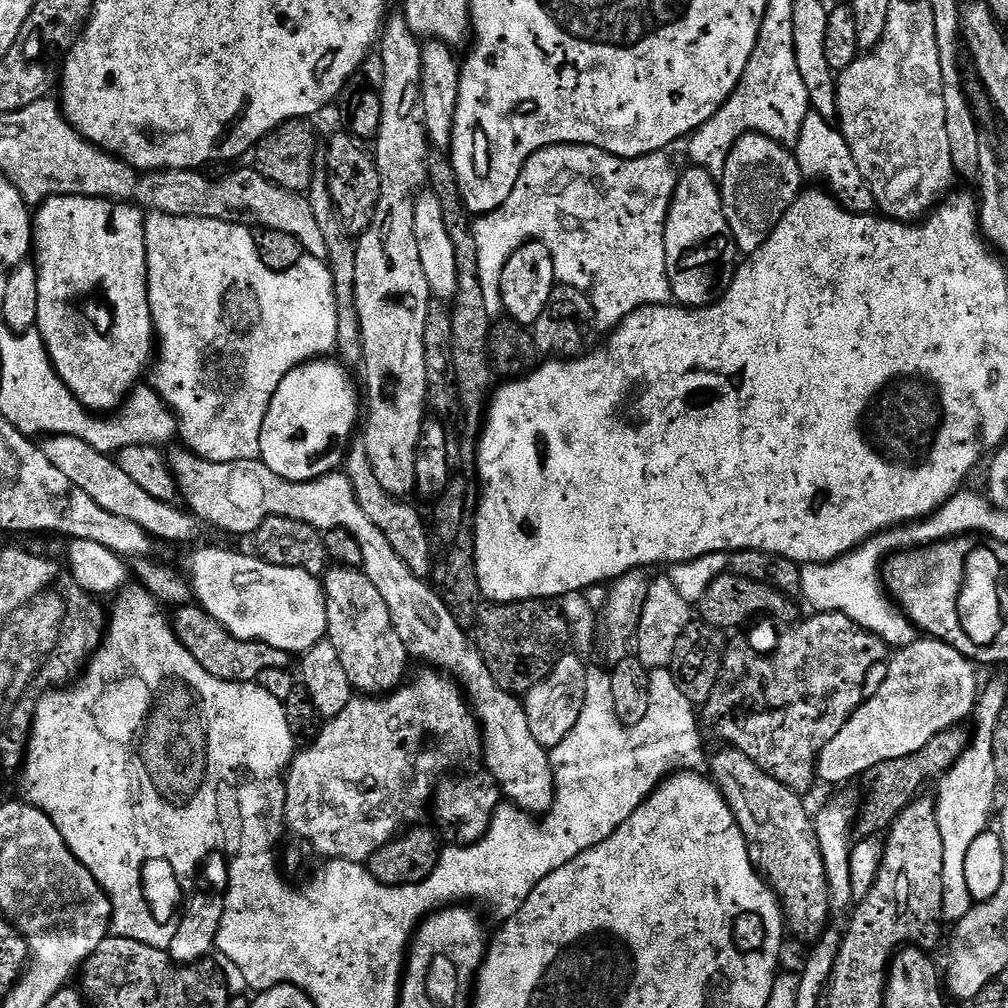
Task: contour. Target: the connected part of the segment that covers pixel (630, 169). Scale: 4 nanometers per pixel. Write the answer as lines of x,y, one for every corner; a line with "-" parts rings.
555,144
534,153
526,162
526,166
522,166
522,174
518,174
518,182
514,182
514,190
510,190
510,198
506,198
506,202
501,208
487,212
485,216
479,217
472,225
472,233
478,246
478,274
480,275
482,294
486,298
488,315
493,318
501,315
500,279
502,278
502,270
506,266
510,254
514,254
514,250
518,250
529,242
539,242
547,246
554,258
557,281
563,287
577,288
586,293
592,303
592,315
595,323
599,327
601,324
605,330
618,327
630,314
634,314
634,310
645,308
651,304
669,303
672,300
672,291
666,274
665,220
668,217
673,192
676,189
678,170
674,168
667,156
668,154
663,151
639,156
638,159
622,159
620,156
612,156
600,148
592,148
588,144

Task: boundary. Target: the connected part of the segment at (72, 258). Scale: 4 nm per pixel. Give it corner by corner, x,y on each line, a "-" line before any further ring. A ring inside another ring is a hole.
52,196
45,204
39,205
34,212
32,243
34,245
34,263
38,274
38,318
35,331
45,344
45,350
52,359
53,368
62,382
84,404
89,412
112,414
124,404
126,397
141,383
140,375
149,371
158,348
155,331
152,327
152,311
148,301
148,247
144,241
144,225
127,224
120,220
119,203
111,200
99,200
89,196

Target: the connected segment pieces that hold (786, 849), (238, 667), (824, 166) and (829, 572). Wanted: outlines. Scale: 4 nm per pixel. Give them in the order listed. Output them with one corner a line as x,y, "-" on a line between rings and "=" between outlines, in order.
720,746
716,753
709,755
706,768
710,779
724,796
724,801
730,806
742,834
746,838
752,854
752,863
762,873
765,880
771,884
776,895
780,897
780,906
784,910
787,927
792,928
800,936
816,938
825,931
824,923
830,913
830,895
828,892
828,878
826,866
822,862
822,850
818,846
816,826
813,813
803,804
801,793
786,787
778,778
766,774
742,750
731,746
=
184,606
174,616
174,627
180,641
194,654
194,658
214,678
222,678
239,684
251,684
259,681
260,672
266,668
278,668
287,665
290,660
289,653
280,652
268,644
259,644
256,640
243,640
236,638
226,631
213,616
209,616
199,606
=
809,111
802,124
802,132
794,146
794,155
799,164
800,173
805,178
824,177
831,192
841,207
856,215
869,215
875,211
875,200
869,184
862,178
862,172
850,153
849,144
846,142
839,129
829,121
818,115
816,111
=
865,542
837,560
803,565
800,570
800,592
808,599
812,610
846,614
846,618
879,637
889,649
899,650
918,639
918,629
901,611
895,599
886,594
886,584
881,576
882,560
880,564
880,552
874,545

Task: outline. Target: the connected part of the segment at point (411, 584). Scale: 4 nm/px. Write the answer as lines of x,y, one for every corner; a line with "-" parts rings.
179,446
167,457
168,465
172,467
172,473
176,479
176,486
179,493
184,496
183,503
187,511
193,516
197,516
205,525
213,524
216,528
221,528
224,532
229,532
232,536
251,537
271,516
278,518
290,518
294,522
304,522
306,526
319,528
321,533
329,532
335,528
346,530
362,546
362,570
378,586
378,594
382,594
382,602
390,610
390,618
394,622
394,630
398,638
406,646
409,657
425,660
425,665
447,674
453,681
459,683
463,695
466,697
471,709
476,713
476,719
480,722
480,731
484,738
484,754
482,757
483,767
496,780
503,799
516,805
523,812
532,814
543,814
551,808
556,800
556,779
552,773
552,763
548,757
549,749
543,748
534,738
534,733
530,730
530,722
526,722
526,710
523,703
513,693
502,690
498,682
490,674
486,662
482,658
480,649
470,639
469,633
458,626
454,620
454,615
444,604
441,593
435,588
432,589
428,582
421,577
413,574
406,566
398,554
394,554
394,546
386,542
386,534
366,518
362,506
358,506
358,498
352,483
348,481
347,475
343,471
331,472
329,476
320,476
317,480
310,482
290,482
274,470
270,470
264,461
257,458
255,460
239,460
238,462
210,462
197,456
195,452
187,447

